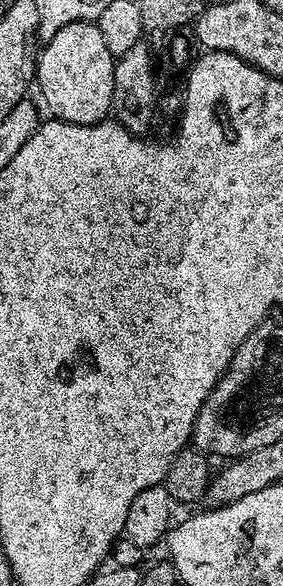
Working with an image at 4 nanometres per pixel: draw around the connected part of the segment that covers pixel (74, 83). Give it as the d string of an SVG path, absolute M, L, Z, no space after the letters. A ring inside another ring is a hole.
M80 20L63 26L50 40L44 41L45 49L39 52L35 60L35 84L41 87L41 96L50 108L52 115L58 120L66 120L68 124L98 124L110 115L113 106L113 87L115 74L113 65L115 58L111 50L107 50L107 42L103 42L103 34L99 34L96 22Z

